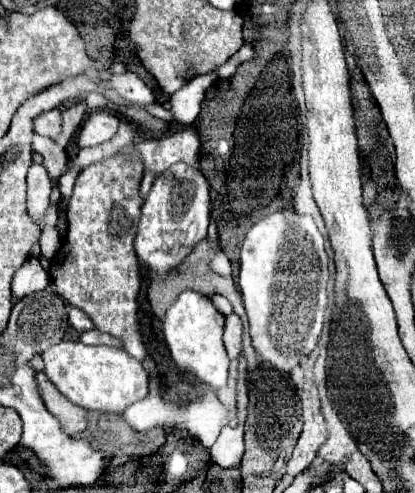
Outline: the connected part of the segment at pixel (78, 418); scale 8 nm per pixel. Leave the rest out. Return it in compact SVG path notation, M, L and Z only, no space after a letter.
M44 372L36 374L36 382L38 382L40 398L44 400L44 406L48 408L48 412L52 412L52 416L58 416L64 432L68 432L68 434L82 432L86 428L86 410L72 404L68 398L64 398L54 388L54 384L46 378Z

